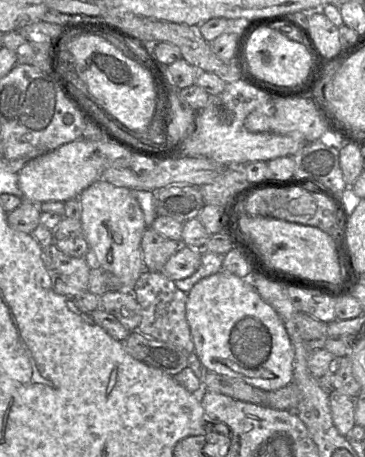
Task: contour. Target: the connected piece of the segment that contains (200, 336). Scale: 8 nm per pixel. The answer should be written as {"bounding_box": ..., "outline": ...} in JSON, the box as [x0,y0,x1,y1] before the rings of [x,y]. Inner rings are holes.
{"bounding_box":[185,270,294,391],"outline":[[[220,270],[199,280],[187,293],[185,311],[194,352],[205,371],[241,380],[264,391],[278,390],[293,382],[294,348],[283,321],[243,278]]]}

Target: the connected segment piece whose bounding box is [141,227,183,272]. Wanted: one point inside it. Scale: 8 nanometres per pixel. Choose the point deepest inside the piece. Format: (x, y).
(156, 249)

